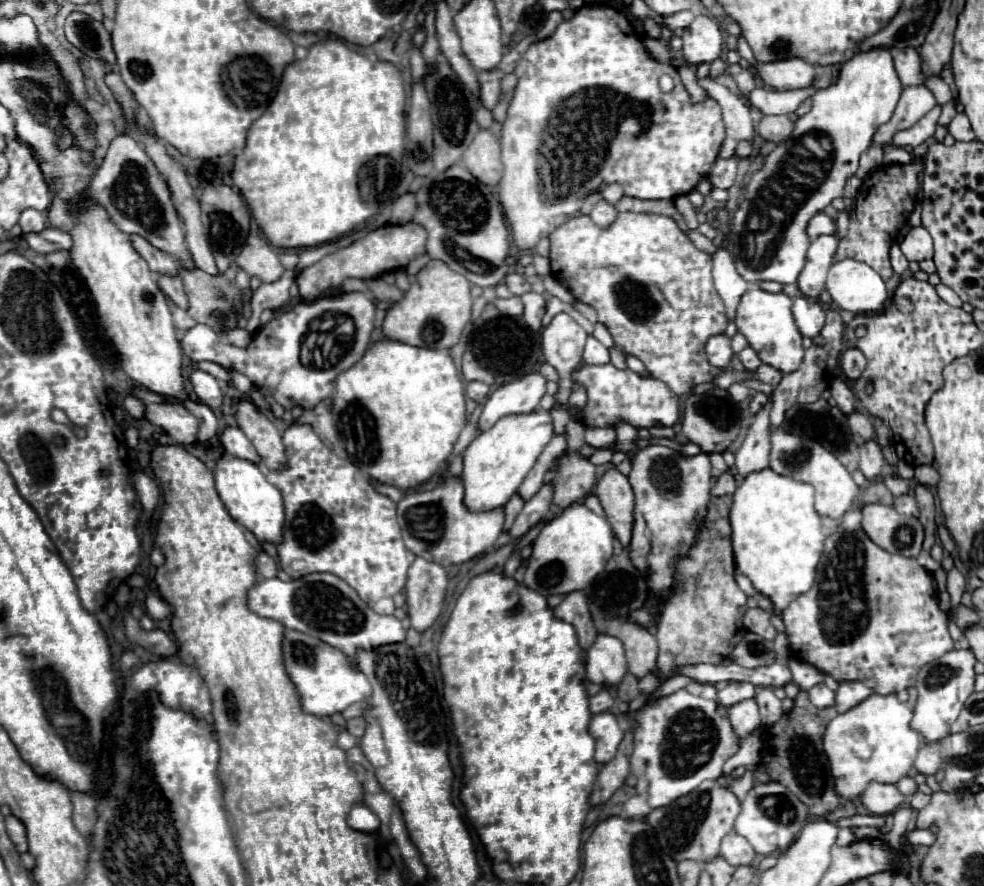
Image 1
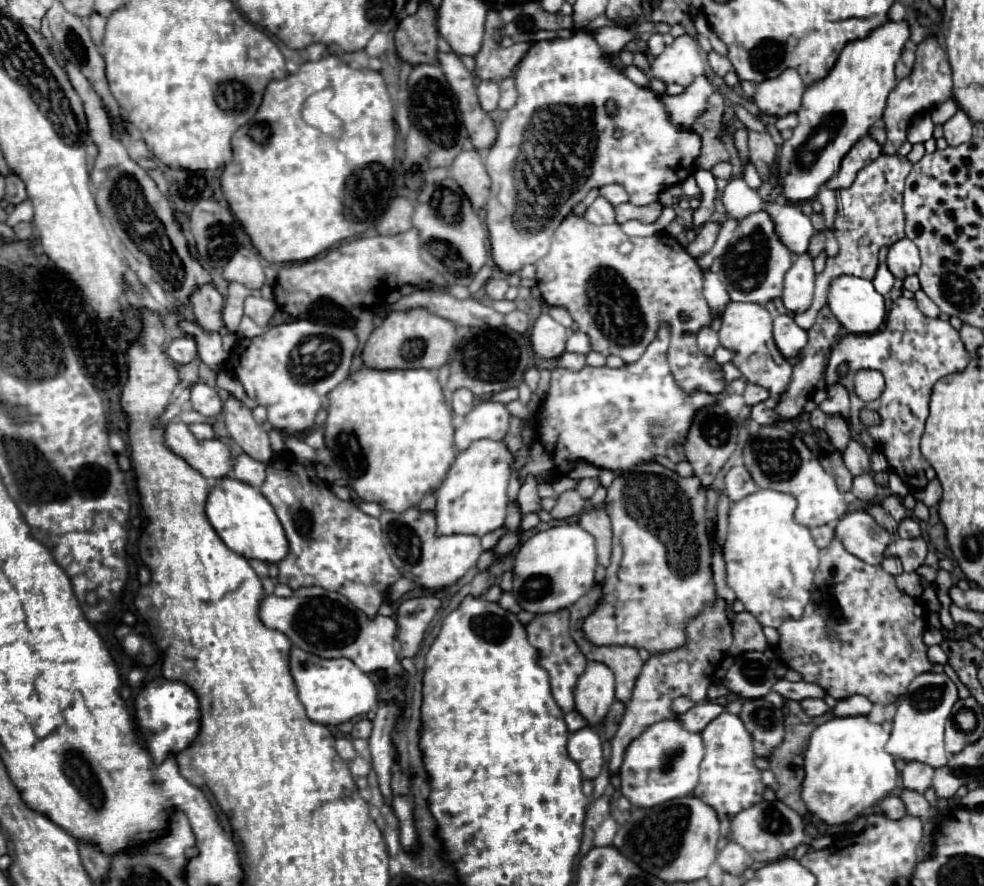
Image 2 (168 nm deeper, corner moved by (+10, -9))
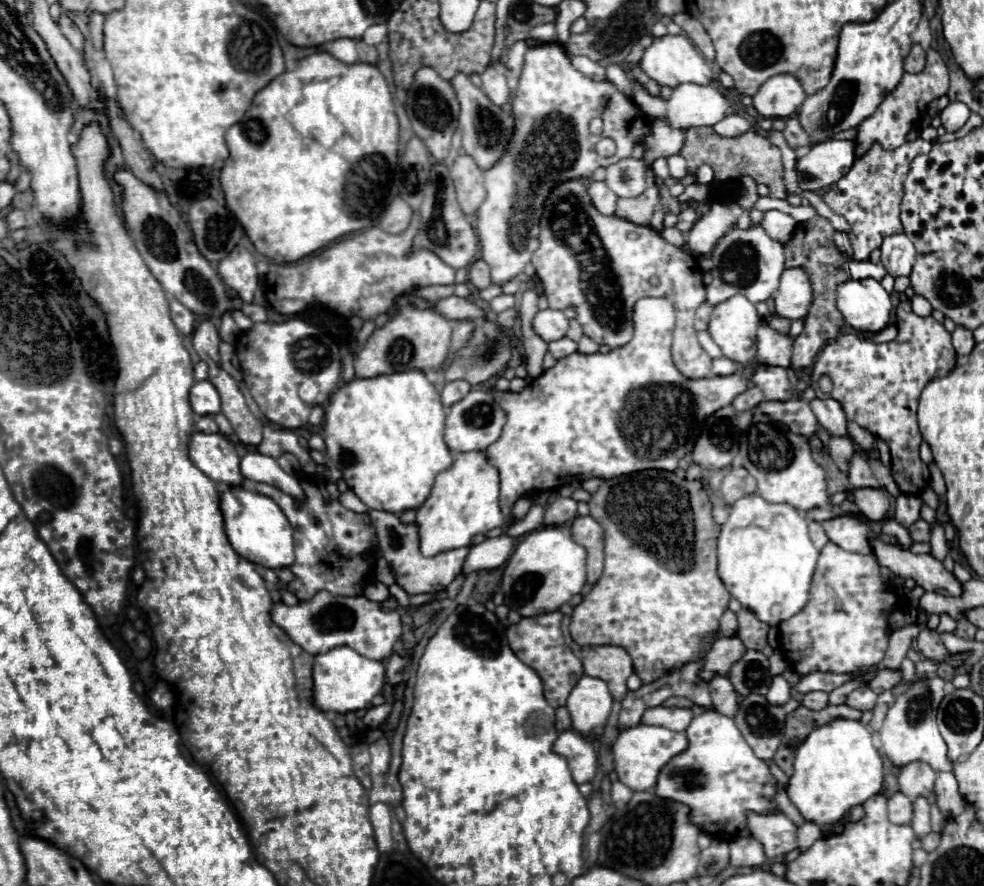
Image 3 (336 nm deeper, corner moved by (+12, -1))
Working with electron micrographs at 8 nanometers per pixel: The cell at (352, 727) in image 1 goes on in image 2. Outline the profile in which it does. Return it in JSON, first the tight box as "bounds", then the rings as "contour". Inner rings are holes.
{"bounds":[350,719,372,739],"contour":[[[362,719],[358,723],[354,723],[352,731],[350,731],[350,737],[352,739],[368,739],[372,733],[372,723],[368,719]]]}

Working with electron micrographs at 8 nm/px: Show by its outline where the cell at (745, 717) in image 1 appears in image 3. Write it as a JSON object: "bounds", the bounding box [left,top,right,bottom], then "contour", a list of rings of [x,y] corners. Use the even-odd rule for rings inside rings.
{"bounds":[654,711,776,835],"contour":[[[702,711],[686,729],[688,749],[678,753],[660,769],[654,793],[664,799],[688,805],[692,825],[706,833],[706,823],[734,827],[736,835],[746,835],[746,811],[776,813],[776,779],[766,761],[758,759],[744,741],[732,717],[718,711]]]}

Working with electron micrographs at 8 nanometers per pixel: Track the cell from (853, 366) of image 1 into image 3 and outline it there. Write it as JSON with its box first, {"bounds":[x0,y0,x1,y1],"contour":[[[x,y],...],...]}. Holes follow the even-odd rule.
{"bounds":[810,399,846,437],"contour":[[[814,399],[814,401],[810,401],[810,407],[812,407],[818,423],[828,431],[830,437],[846,437],[846,415],[838,401]]]}

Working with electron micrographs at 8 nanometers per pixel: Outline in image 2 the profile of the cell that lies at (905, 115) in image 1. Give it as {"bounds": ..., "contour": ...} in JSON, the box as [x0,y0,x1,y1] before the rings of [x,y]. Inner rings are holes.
{"bounds":[826,135,882,189],"contour":[[[864,135],[850,151],[848,155],[844,157],[842,165],[840,165],[840,171],[836,177],[832,177],[828,181],[826,187],[830,189],[844,189],[844,187],[850,187],[854,183],[854,177],[856,173],[866,167],[868,163],[872,163],[876,157],[882,155],[882,147],[878,145],[878,141],[872,137],[872,135]]]}

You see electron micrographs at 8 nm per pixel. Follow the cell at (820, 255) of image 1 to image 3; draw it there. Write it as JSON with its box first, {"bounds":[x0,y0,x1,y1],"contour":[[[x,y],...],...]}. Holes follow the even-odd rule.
{"bounds":[774,267,812,321],"contour":[[[800,267],[786,269],[780,277],[778,293],[774,295],[776,315],[790,321],[804,319],[810,309],[810,303],[812,303],[812,291],[806,273]]]}

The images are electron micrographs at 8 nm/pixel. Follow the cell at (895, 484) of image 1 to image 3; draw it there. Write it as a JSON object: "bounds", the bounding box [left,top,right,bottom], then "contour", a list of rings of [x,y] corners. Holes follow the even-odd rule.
{"bounds":[894,495,924,529],"contour":[[[898,495],[896,497],[896,509],[894,509],[894,519],[904,525],[906,529],[920,519],[920,507],[924,501],[920,495]]]}

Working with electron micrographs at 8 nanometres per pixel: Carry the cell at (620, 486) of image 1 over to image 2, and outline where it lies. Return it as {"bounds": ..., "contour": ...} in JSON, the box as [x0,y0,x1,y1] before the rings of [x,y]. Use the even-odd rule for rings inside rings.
{"bounds":[580,507,612,567],"contour":[[[588,507],[580,513],[580,525],[596,539],[598,563],[608,567],[610,565],[610,551],[612,551],[612,525],[606,507]]]}

